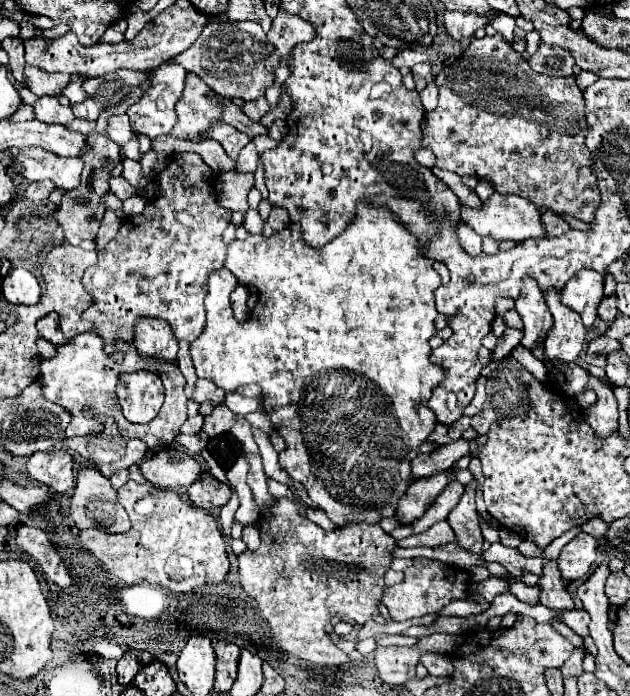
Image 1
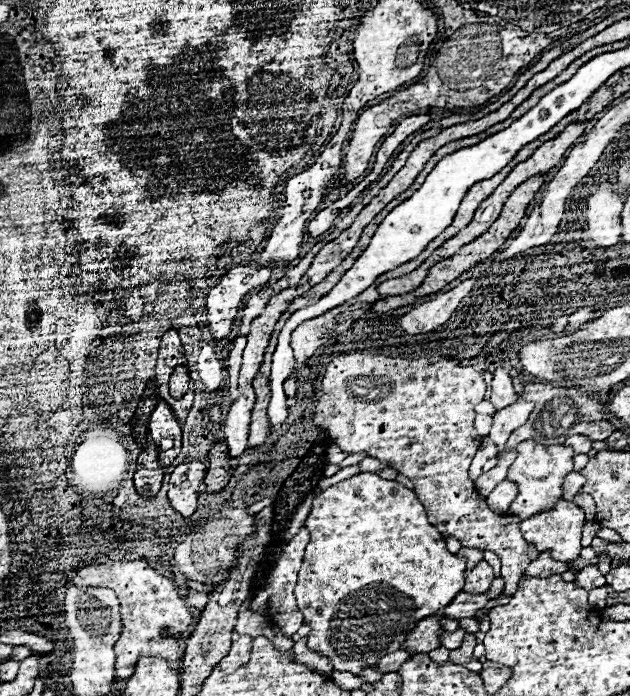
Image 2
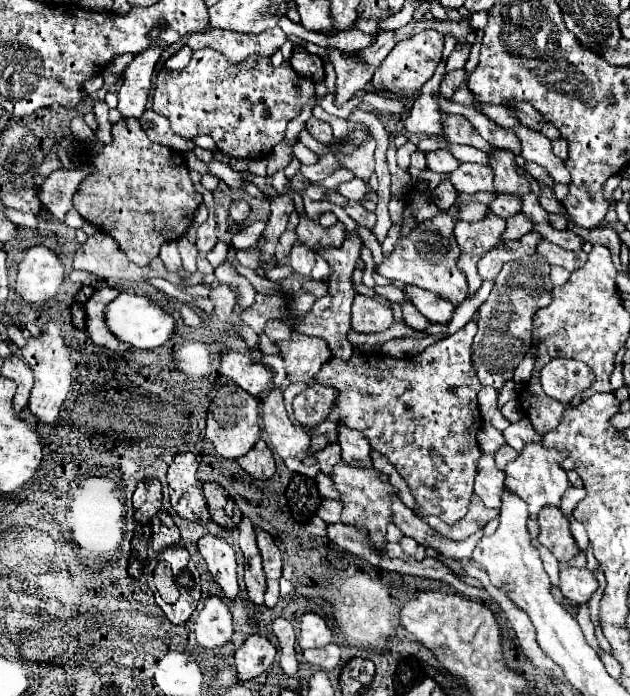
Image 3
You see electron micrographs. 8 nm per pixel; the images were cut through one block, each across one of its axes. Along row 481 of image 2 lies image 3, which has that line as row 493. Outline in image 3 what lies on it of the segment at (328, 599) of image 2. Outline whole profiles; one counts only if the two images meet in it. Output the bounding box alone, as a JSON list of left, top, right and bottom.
[332,462,394,548]

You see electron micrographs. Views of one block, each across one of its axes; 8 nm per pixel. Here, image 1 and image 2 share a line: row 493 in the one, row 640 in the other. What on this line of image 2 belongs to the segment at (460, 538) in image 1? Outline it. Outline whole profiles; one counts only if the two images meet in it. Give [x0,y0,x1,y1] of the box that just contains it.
[450,634,482,674]

